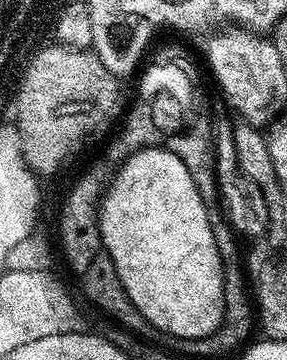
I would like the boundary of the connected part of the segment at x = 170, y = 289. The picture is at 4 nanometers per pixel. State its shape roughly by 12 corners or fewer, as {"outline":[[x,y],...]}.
{"outline":[[165,148],[101,201],[143,323],[207,338],[226,280],[203,191]]}

